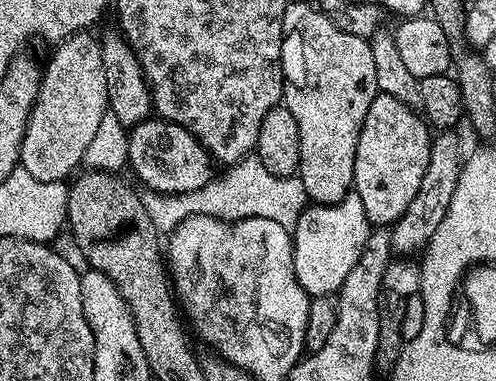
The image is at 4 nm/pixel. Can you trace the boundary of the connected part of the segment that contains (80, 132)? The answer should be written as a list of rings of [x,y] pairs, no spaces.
[[[88,31],[70,35],[53,48],[56,50],[48,66],[43,66],[40,90],[26,123],[19,160],[21,168],[34,179],[64,181],[66,174],[83,162],[104,113],[109,112],[102,41],[92,35]]]

